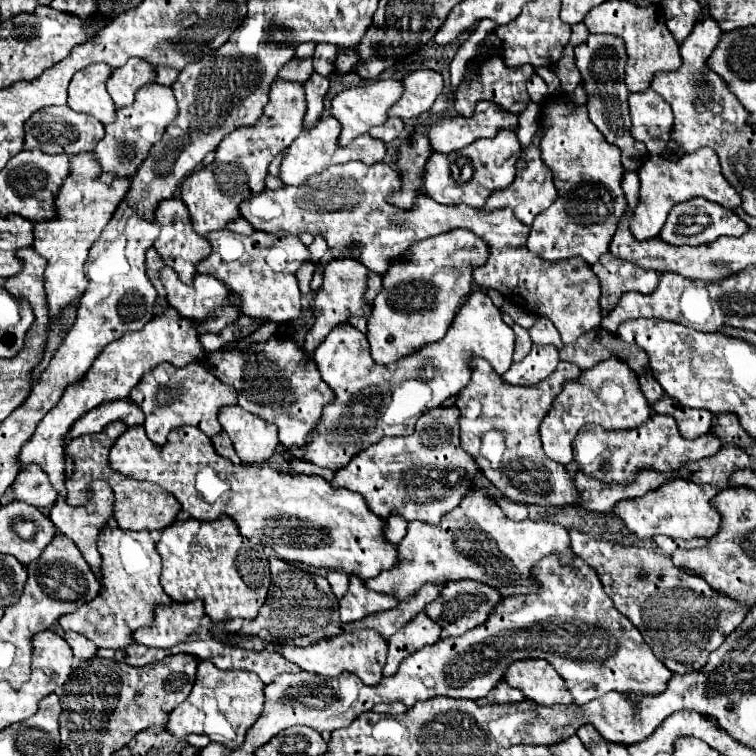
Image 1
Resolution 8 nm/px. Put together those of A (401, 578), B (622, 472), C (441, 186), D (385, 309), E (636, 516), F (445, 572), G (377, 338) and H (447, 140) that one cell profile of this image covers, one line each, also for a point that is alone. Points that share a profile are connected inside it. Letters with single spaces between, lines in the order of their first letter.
A F
B
C
D G
E
H

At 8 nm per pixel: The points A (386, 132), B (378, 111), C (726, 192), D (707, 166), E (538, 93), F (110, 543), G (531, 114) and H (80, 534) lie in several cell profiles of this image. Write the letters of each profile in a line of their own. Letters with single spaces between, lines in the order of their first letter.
A
B
C D
E
F
G
H

